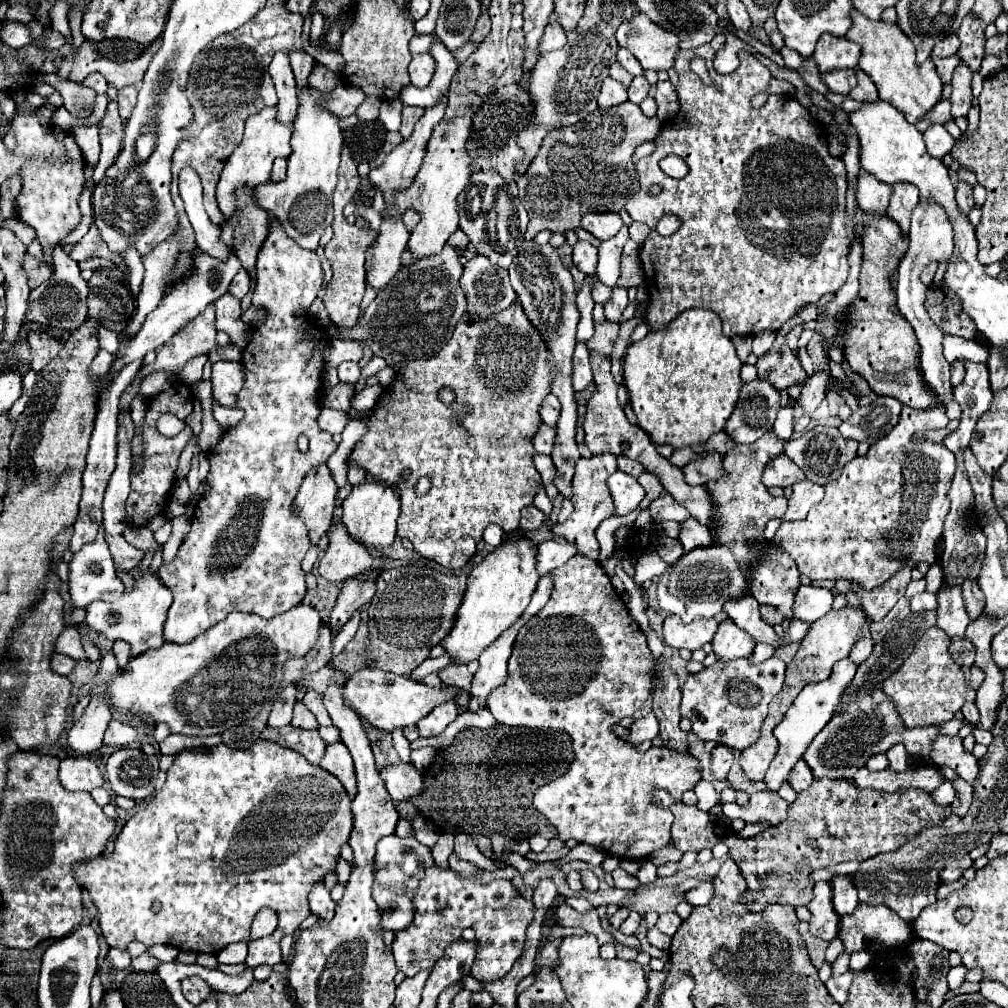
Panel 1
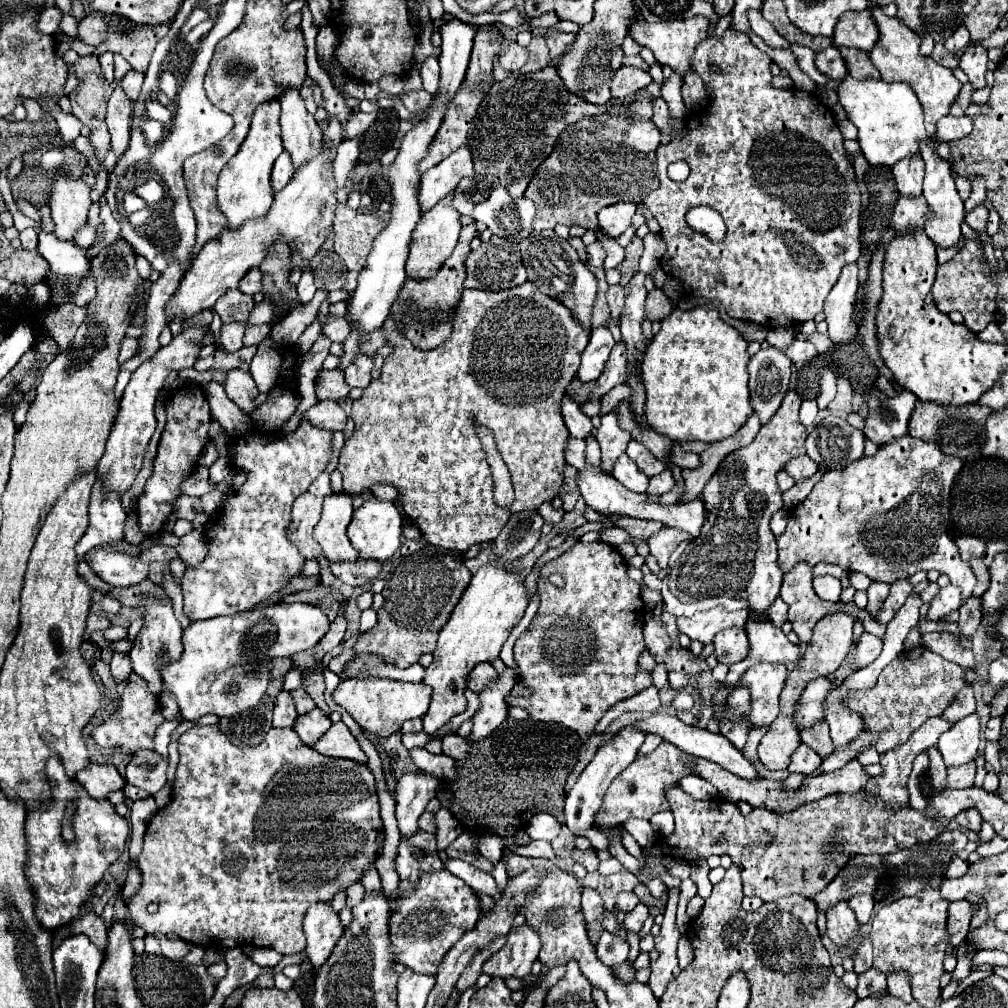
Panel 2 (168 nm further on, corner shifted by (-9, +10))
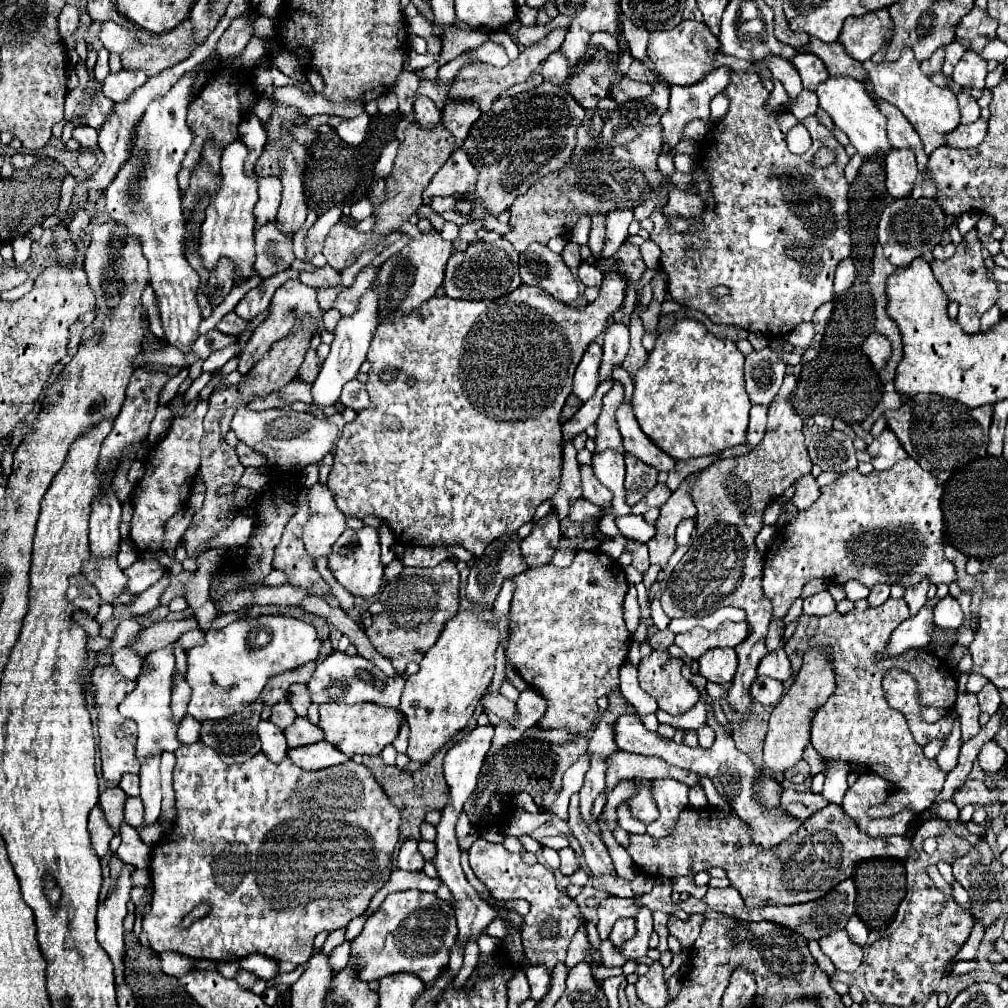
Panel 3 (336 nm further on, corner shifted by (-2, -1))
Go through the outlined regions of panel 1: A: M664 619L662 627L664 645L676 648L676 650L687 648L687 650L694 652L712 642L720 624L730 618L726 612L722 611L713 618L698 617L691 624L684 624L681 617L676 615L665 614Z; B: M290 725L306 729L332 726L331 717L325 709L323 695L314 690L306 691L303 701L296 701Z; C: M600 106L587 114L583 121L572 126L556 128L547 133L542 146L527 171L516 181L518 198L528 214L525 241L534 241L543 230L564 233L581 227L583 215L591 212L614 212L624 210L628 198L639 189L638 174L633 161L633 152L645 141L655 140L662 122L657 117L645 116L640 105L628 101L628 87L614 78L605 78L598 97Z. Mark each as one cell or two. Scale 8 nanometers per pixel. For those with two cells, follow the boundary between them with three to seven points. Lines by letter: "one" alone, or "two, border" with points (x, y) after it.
A: one
B: two, border (301, 703), (311, 712), (318, 726)
C: two, border (627, 101), (609, 107), (599, 107)

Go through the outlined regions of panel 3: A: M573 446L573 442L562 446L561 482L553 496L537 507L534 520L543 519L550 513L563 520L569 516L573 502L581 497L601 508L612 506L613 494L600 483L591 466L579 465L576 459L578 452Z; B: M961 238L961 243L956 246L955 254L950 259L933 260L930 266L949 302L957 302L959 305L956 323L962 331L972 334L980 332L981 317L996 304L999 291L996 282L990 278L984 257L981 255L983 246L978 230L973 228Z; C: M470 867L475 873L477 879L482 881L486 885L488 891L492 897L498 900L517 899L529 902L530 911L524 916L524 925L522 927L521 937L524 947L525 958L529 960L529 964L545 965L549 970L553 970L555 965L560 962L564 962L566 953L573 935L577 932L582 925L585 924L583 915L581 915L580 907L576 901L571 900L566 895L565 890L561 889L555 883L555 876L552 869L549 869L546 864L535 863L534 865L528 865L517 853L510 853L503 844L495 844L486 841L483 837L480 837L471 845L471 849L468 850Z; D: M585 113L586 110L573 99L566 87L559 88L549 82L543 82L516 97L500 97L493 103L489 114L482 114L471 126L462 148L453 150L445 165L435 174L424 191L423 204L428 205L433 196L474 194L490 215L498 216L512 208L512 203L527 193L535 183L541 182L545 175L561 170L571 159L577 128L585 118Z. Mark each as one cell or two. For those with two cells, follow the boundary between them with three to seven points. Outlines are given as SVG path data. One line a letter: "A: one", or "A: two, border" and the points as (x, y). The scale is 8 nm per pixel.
A: two, border (580, 465), (580, 489), (582, 496)
B: one
C: one
D: two, border (462, 147), (476, 170), (477, 180), (474, 193)

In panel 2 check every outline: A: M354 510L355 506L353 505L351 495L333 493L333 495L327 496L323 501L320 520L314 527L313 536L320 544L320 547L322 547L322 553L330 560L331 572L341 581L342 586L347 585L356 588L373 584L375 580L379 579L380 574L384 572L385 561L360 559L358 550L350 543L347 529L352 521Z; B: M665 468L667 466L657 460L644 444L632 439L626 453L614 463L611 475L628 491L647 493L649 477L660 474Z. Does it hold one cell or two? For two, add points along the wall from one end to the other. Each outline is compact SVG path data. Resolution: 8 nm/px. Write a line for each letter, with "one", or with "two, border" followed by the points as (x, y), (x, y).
A: two, border (359, 559), (356, 561), (330, 562)
B: two, border (625, 454), (637, 466), (649, 476)

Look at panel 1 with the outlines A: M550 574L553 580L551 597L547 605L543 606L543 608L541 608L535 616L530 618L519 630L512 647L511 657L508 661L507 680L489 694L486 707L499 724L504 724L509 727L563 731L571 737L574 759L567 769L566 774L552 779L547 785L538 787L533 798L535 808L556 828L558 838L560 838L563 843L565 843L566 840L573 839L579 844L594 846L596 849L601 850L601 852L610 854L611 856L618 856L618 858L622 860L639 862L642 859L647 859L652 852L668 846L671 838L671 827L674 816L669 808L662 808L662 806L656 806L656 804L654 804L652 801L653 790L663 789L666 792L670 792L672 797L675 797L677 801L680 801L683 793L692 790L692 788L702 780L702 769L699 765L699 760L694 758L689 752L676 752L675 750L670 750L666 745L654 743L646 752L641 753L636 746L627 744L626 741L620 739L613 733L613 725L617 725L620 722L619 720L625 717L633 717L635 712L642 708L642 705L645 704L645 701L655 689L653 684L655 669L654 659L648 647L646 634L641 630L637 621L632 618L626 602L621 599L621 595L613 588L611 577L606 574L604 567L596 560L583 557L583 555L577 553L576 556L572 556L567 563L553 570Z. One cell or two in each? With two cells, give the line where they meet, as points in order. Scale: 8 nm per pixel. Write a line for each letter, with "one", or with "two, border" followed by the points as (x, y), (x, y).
A: one

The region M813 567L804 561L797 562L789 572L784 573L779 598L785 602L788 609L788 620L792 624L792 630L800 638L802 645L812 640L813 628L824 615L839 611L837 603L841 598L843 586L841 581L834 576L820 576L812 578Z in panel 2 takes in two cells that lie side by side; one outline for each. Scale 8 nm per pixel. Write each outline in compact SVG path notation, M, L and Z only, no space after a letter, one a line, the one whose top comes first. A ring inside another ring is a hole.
M804 561L797 562L784 573L779 593L779 598L789 606L788 620L802 645L812 640L813 628L824 615L840 610L837 603L826 602L815 594L812 569Z
M820 576L813 579L815 594L822 600L830 603L838 603L841 598L843 586L841 581L834 576Z

